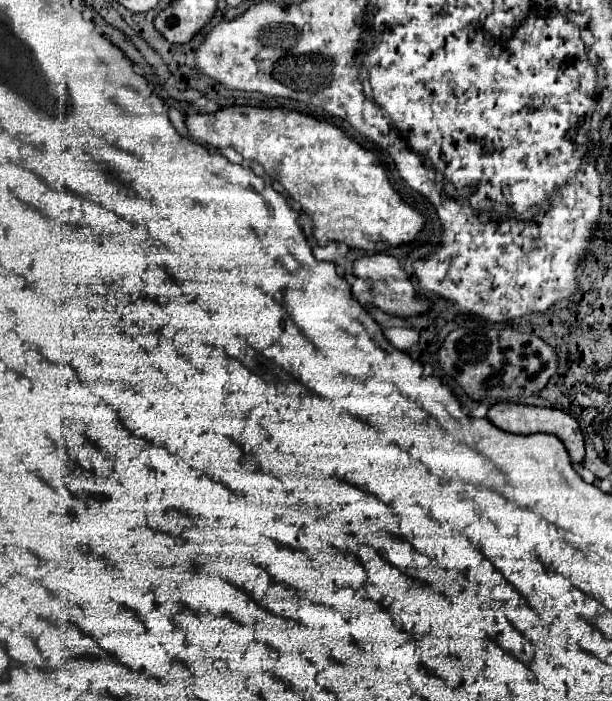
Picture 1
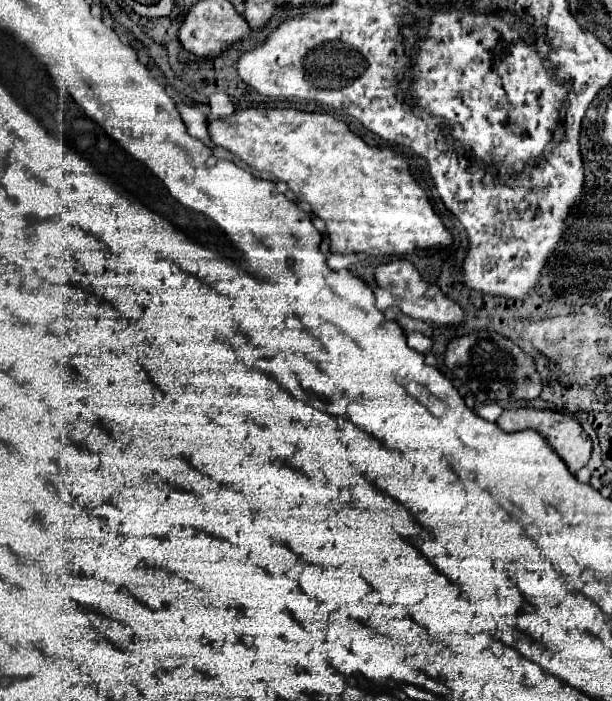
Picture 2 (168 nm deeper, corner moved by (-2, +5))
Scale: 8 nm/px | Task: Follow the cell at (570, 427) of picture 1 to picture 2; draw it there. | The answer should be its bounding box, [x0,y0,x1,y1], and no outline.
[497,408,591,474]

